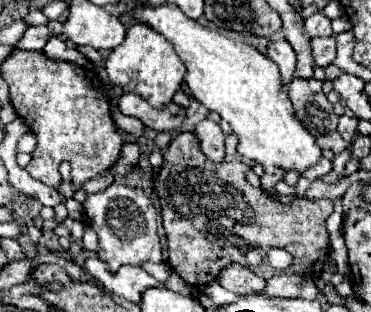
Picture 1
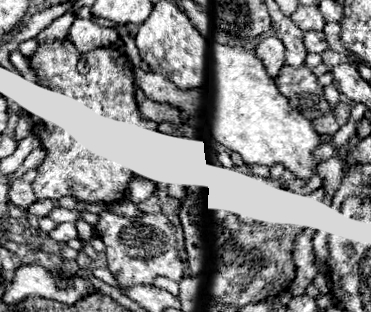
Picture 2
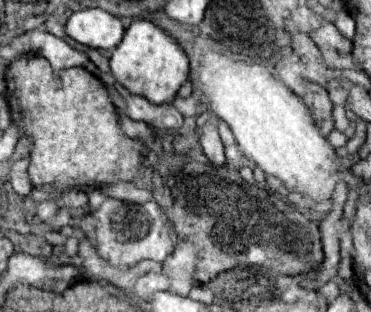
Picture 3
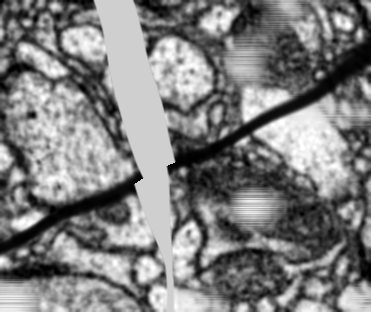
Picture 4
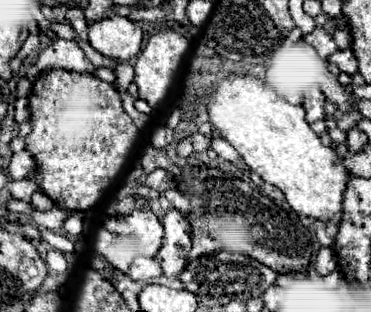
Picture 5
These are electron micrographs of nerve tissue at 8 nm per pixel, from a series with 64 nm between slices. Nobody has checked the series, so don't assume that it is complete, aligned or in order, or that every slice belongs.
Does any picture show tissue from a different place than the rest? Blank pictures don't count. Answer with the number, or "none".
none

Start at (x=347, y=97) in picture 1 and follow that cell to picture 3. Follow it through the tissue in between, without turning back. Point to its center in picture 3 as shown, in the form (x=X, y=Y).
(x=370, y=111)

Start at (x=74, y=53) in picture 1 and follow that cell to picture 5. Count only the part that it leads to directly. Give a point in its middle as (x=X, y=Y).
(x=61, y=54)

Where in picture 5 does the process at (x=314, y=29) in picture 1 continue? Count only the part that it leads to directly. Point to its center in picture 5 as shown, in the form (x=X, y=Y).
(x=323, y=43)

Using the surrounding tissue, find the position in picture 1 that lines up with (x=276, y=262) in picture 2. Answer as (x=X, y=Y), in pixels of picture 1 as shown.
(x=307, y=243)

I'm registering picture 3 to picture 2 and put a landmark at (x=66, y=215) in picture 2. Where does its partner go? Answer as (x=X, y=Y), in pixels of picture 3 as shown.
(x=62, y=199)

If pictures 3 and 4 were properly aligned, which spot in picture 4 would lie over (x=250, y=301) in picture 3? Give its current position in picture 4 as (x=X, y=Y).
(x=253, y=290)

